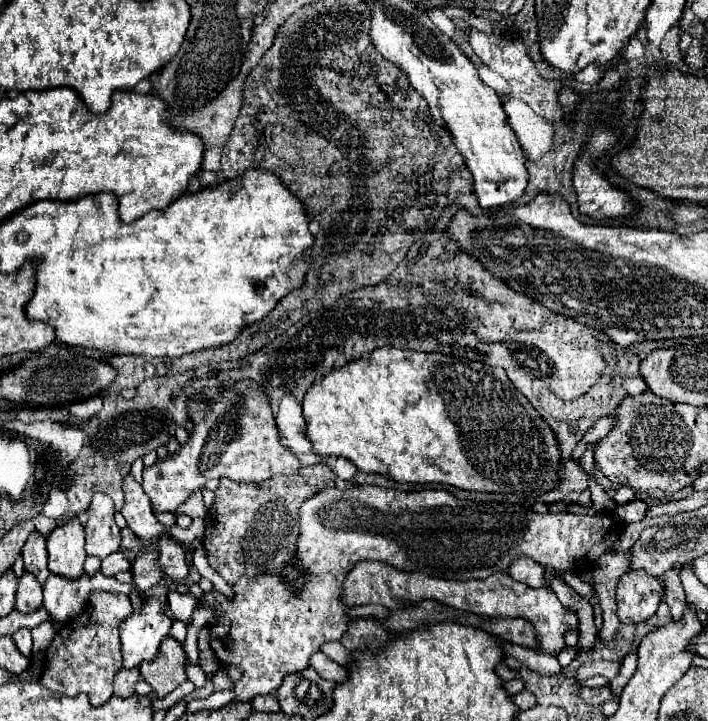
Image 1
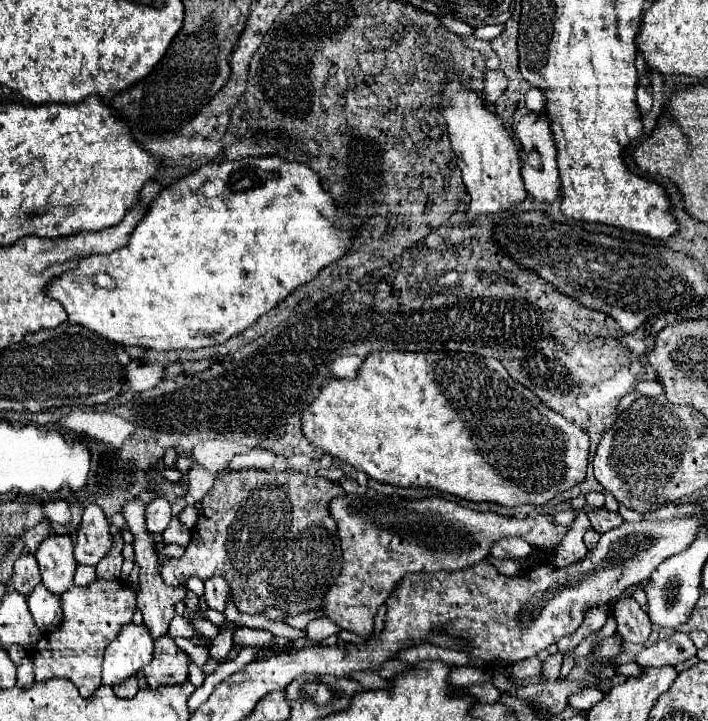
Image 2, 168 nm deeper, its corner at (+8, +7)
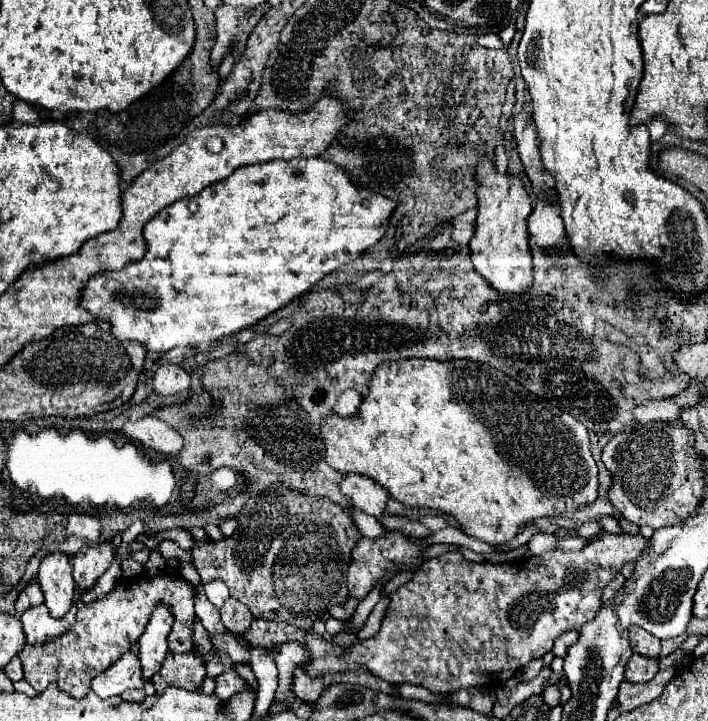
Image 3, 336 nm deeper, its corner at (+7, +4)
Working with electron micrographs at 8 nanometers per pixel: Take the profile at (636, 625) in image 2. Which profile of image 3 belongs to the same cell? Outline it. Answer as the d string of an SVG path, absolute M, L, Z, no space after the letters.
M640 626L630 628L630 646L632 646L634 654L640 654L640 656L646 656L652 660L656 660L660 656L660 640Z

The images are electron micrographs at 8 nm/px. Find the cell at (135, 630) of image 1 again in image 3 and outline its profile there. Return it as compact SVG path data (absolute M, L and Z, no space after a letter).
M124 654L116 664L98 674L92 680L92 690L100 698L120 696L130 688L142 688L144 680L140 676L140 662L136 654Z

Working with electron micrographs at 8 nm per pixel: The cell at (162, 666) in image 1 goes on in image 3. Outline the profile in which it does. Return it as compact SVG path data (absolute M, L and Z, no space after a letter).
M168 652L160 672L152 676L152 684L156 686L156 694L162 694L164 688L168 686L198 690L204 678L206 678L206 664L194 652L190 654Z

